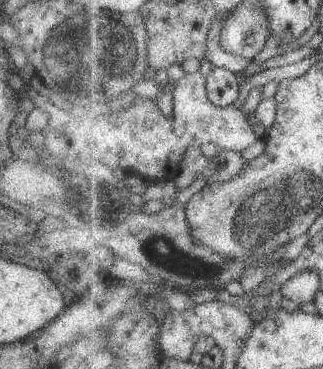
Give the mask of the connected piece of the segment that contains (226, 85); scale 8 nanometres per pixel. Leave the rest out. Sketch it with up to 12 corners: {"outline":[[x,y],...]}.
{"outline":[[215,67],[207,76],[209,99],[219,107],[238,100],[237,74]]}

